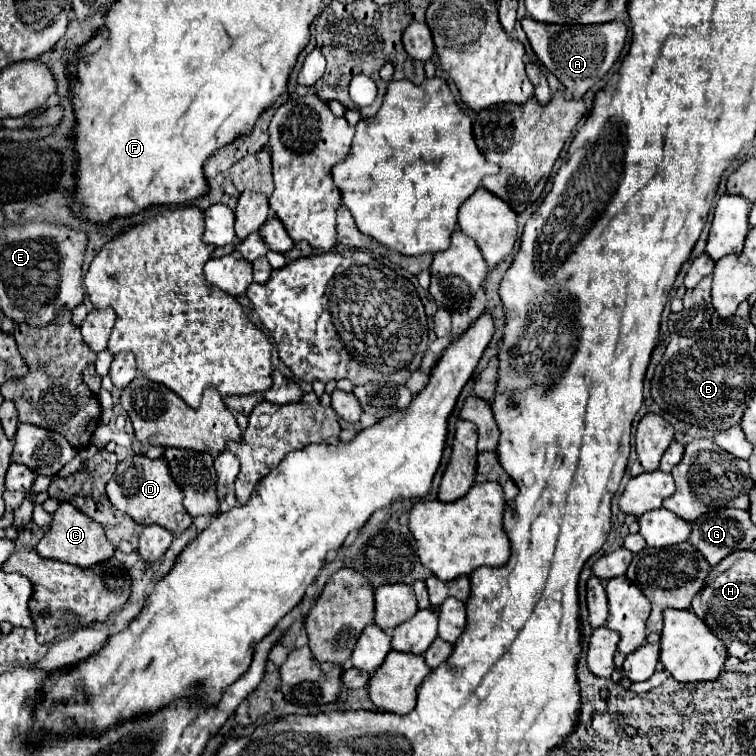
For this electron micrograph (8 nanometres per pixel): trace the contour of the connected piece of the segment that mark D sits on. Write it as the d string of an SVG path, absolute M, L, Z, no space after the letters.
M136 454L136 456L130 456L130 460L120 462L116 472L124 472L124 474L122 476L116 474L108 482L106 494L118 510L130 514L138 524L144 524L144 526L160 524L174 534L184 532L190 526L190 514L184 510L184 504L182 504L184 494L172 480L168 460L164 456L152 460L144 454Z

